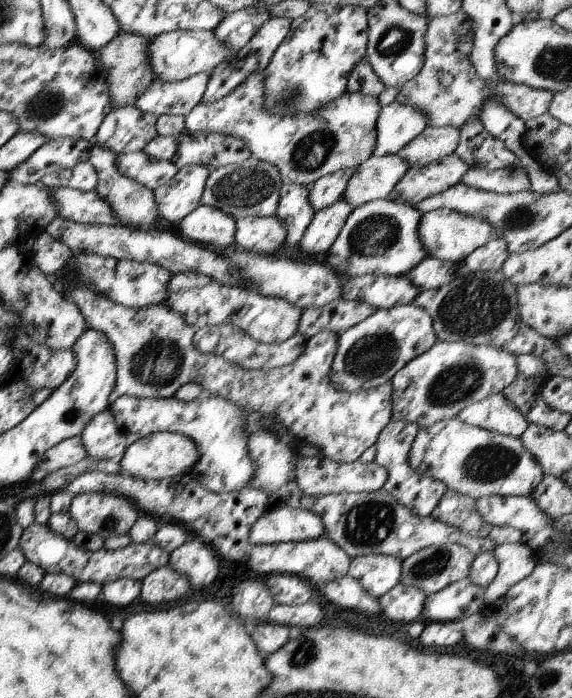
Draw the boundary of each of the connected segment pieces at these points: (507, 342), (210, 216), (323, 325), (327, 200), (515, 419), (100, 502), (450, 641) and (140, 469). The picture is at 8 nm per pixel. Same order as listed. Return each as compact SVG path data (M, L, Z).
M467 274L463 278L455 278L436 289L425 289L419 292L413 302L430 314L433 321L436 341L459 341L474 345L489 345L509 354L531 355L539 340L538 333L531 330L519 320L517 314L517 298L515 285L500 274Z
M199 204L175 227L183 238L191 240L193 244L204 244L215 252L234 244L235 222L229 214Z
M335 299L327 302L325 306L316 308L303 308L300 322L297 322L297 334L303 338L311 338L315 333L333 331L339 336L348 327L361 322L375 312L373 306L367 306L365 302L356 300Z
M351 168L351 170L340 170L317 178L308 187L307 192L307 202L311 204L311 210L319 212L319 210L323 210L327 206L331 206L331 204L337 202L343 190L345 190L347 180L353 174L353 170L354 168Z
M497 393L473 401L463 408L455 419L495 434L517 438L527 428L528 422L519 411Z
M113 491L77 494L71 499L68 513L79 531L85 532L85 534L98 534L104 538L110 534L128 534L139 515L139 511L132 501L123 495L115 495Z
M457 621L424 623L417 641L420 648L441 650L455 646L462 639L461 626Z
M158 432L130 441L119 460L119 473L141 480L167 479L177 474L187 474L199 460L195 444L183 434Z

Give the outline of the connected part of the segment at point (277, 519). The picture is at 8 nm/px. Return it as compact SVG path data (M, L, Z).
M280 506L268 509L259 515L259 518L249 528L249 544L277 544L284 542L299 542L315 540L324 536L323 522L315 513L291 506Z

